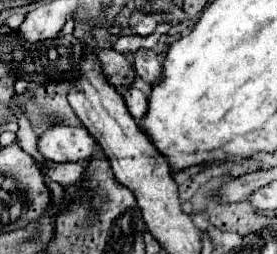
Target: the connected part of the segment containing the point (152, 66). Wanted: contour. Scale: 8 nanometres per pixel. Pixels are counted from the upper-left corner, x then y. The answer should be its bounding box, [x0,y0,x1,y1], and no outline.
[133,49,161,85]

